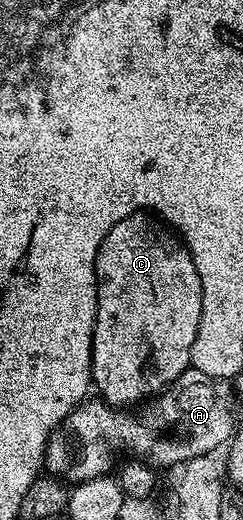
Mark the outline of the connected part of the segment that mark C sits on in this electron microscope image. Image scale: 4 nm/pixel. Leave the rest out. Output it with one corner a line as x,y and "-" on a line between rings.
147,210
135,211
130,217
118,221
118,225
106,233
96,258
92,382
95,390
100,390
99,398
113,408
124,409
129,405
143,404
159,395
188,370
201,317
202,285
198,269
194,269
192,254
183,242
155,214

